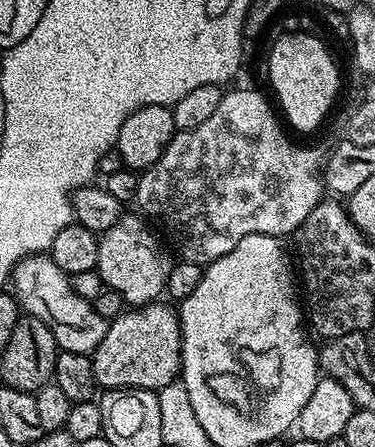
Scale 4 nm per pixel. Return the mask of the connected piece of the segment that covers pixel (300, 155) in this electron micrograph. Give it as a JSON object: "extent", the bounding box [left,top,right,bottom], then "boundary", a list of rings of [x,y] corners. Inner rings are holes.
{"extent":[136,90,323,268],"boundary":[[[257,90],[222,93],[219,108],[215,108],[213,115],[199,124],[199,128],[176,131],[163,156],[159,156],[155,165],[138,177],[136,205],[141,205],[146,215],[154,214],[169,229],[181,253],[178,255],[184,261],[198,262],[204,268],[210,262],[227,256],[243,236],[292,235],[322,202],[323,170],[319,158],[317,162],[316,152],[289,142],[282,119],[275,113],[270,99],[266,98]]]}

